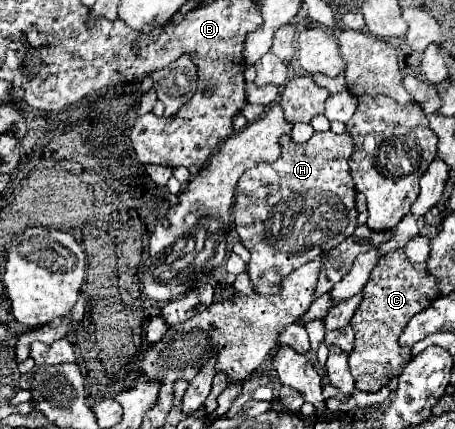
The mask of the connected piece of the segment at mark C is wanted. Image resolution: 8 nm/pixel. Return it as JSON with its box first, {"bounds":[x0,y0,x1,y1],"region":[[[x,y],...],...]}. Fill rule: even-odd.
{"bounds":[348,250,438,390],"region":[[[402,250],[388,252],[378,260],[378,266],[370,274],[370,282],[363,288],[363,300],[350,320],[354,350],[348,354],[348,364],[358,390],[380,390],[410,360],[410,348],[400,348],[398,336],[408,320],[424,310],[436,294],[438,284],[426,274],[426,264],[410,264]]]}

